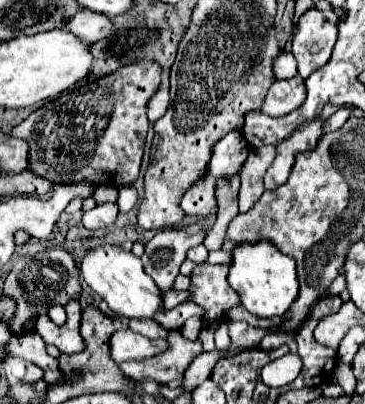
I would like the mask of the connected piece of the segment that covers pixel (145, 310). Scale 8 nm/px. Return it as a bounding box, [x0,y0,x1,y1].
[80,245,164,319]

